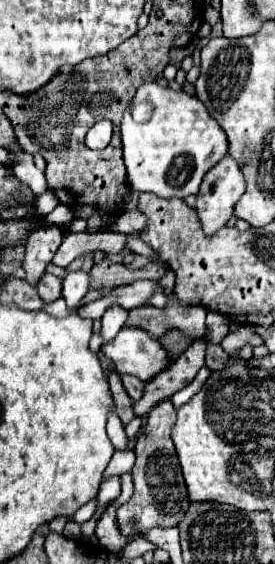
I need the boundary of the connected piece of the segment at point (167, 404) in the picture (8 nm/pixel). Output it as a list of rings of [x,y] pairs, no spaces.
[[[170,400],[158,402],[146,416],[146,426],[136,438],[136,464],[132,468],[134,478],[134,494],[132,498],[118,508],[118,524],[120,530],[128,536],[134,532],[148,532],[154,526],[176,526],[190,504],[188,492],[184,486],[184,478],[180,472],[180,464],[176,458],[176,450],[170,438],[170,430],[176,422],[176,410]]]

